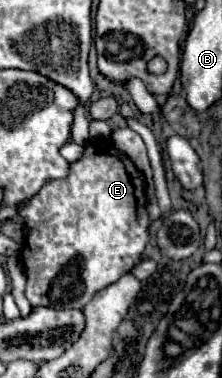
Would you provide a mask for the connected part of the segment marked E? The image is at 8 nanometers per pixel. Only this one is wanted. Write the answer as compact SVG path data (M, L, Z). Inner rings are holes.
M91 140L85 144L83 158L71 164L67 178L51 180L31 198L25 208L19 210L25 218L25 226L29 228L19 260L27 276L25 296L33 308L83 308L99 290L117 282L139 262L149 240L143 184L141 172L127 158L127 154L117 150L111 142Z

